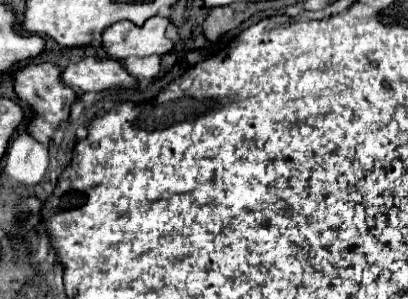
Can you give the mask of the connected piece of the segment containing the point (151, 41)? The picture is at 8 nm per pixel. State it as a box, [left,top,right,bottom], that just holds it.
[102,16,172,60]

